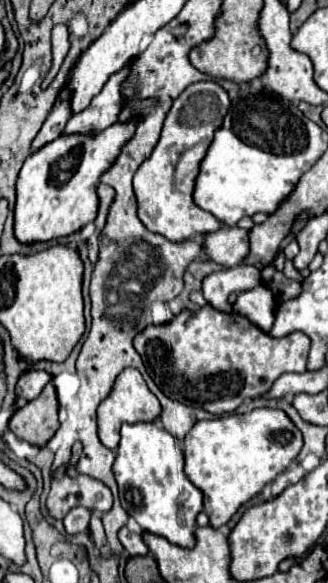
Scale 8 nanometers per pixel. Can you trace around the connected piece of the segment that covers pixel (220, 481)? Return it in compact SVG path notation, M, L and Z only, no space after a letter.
M254 409L244 415L222 415L210 421L198 421L194 429L184 439L184 473L186 477L202 491L204 495L204 513L210 519L210 525L222 527L230 521L230 517L238 511L238 507L250 501L256 493L264 489L264 485L272 483L278 473L282 473L300 453L302 449L302 433L294 427L288 415L280 409Z

